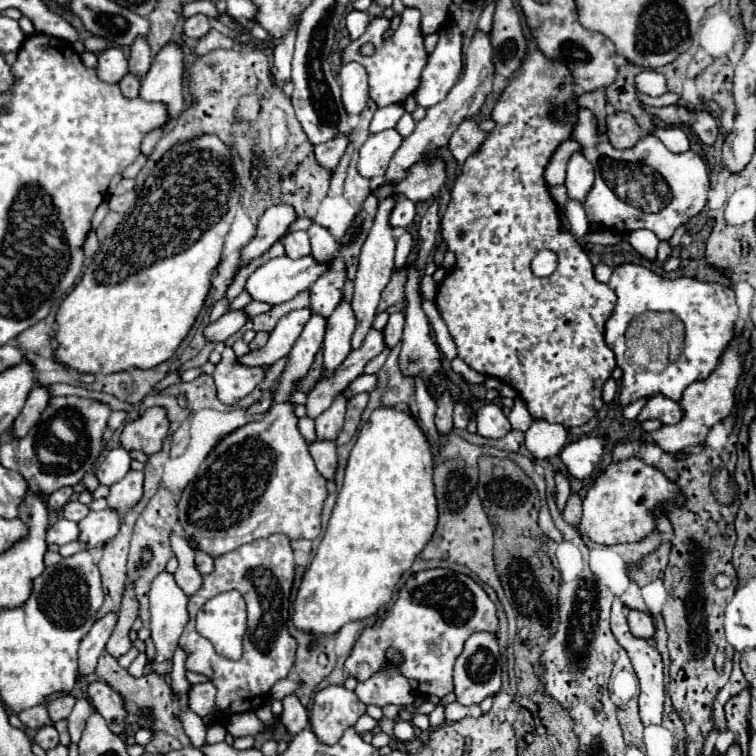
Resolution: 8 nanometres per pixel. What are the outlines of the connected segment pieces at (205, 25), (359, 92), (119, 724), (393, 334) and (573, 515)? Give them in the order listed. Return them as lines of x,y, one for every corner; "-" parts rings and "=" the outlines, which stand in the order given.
193,15
193,17
185,19
185,25
183,25
185,35
191,39
201,39
203,35
207,35
209,29
211,29
211,25
209,25
207,15
=
345,63
339,71
341,91
343,91
343,105
349,115
359,115
369,101
369,85
367,85
367,71
359,63
=
93,681
87,687
87,697
97,713
101,713
113,733
125,733
125,719
127,719
127,707
123,705
123,697
111,689
105,681
=
399,311
399,313
393,313
383,329
383,335
385,335
385,347
387,349
393,349
399,341
401,341
401,335
403,335
403,323
405,323
405,315
=
579,493
569,495
567,505
563,509
563,517
569,525
573,525
573,527
579,525
579,521
581,521
581,497
579,497

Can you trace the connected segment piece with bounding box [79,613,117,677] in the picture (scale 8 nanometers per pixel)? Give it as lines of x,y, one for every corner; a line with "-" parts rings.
109,613
105,617
97,619
93,623
91,631
81,639
81,645
79,645
79,677
87,677
95,671
97,659
99,659
101,651
105,649
109,635
113,633
115,621
117,621
115,613

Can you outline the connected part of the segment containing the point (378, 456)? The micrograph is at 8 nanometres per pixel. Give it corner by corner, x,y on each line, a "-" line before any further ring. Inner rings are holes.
379,407
359,431
349,455
345,481
331,513
325,537
303,575
295,599
293,623
297,629
331,635
353,619
365,619
391,601
401,575
411,569
415,557
423,551
437,525
437,501
433,487
433,453
421,429
419,419
403,409

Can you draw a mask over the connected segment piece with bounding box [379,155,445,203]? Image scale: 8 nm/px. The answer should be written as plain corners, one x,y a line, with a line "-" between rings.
431,155
427,159
429,163
419,163
411,167
411,173
407,179
403,179
397,185
381,185
379,187
379,199
387,197
393,191
399,191
403,197
411,201
427,201
429,197
435,197
439,189
445,183
445,165
443,159

